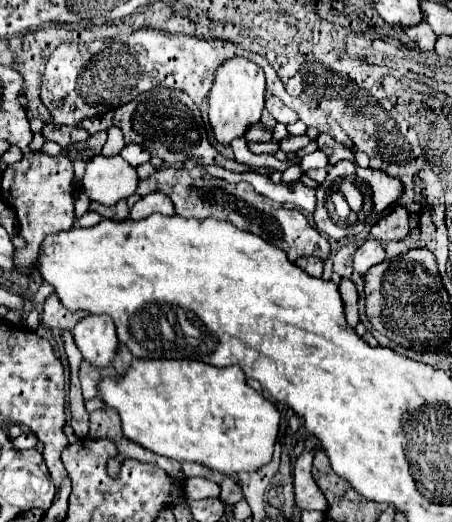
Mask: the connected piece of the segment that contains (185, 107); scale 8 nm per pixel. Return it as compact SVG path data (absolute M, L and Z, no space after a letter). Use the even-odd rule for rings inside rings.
M152 89L148 93L142 93L140 97L134 97L132 101L124 103L118 109L112 109L104 113L102 117L88 117L82 121L82 127L94 135L98 131L104 131L108 127L120 127L124 133L126 143L142 145L152 153L152 157L160 157L168 165L182 165L182 163L194 163L194 165L220 165L230 171L250 171L250 165L226 159L220 155L208 141L204 121L200 117L198 105L178 89Z

